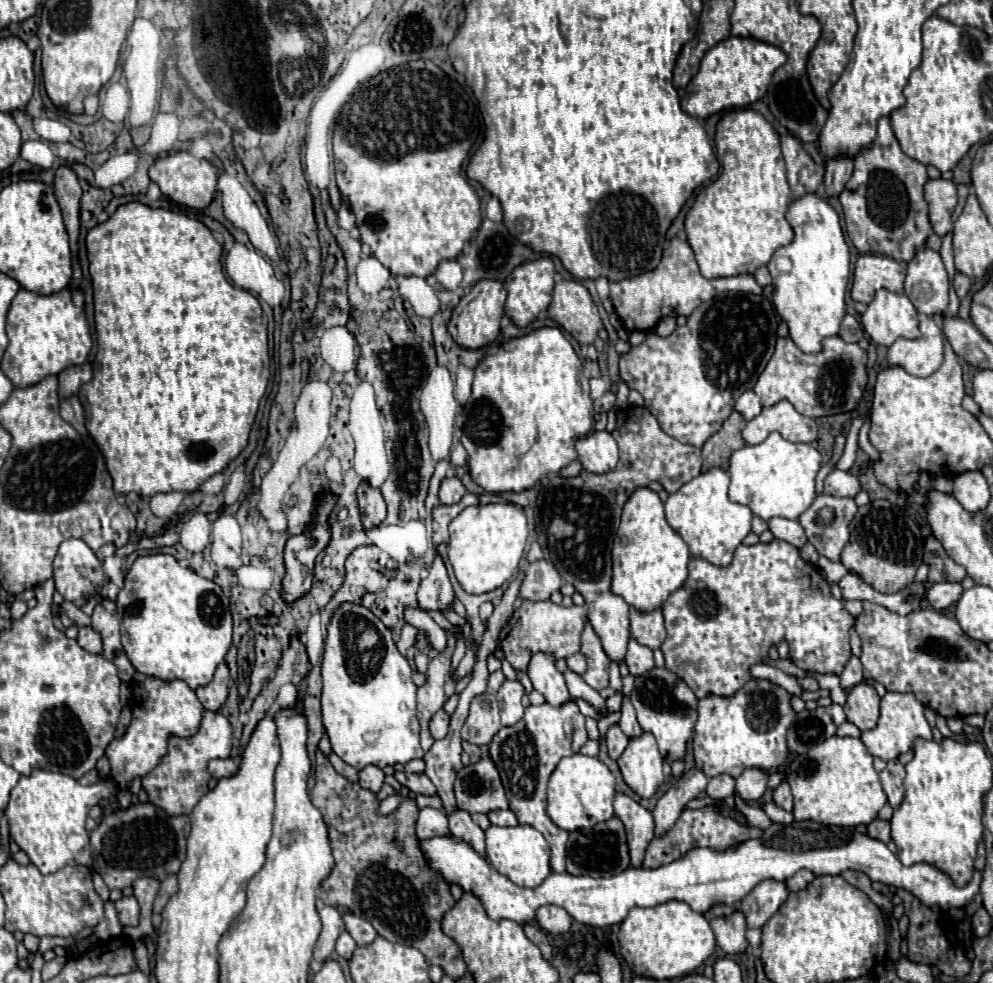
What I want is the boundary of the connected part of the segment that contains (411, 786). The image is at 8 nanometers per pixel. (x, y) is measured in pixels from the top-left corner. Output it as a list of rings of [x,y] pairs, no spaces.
[[[396,772],[394,774],[396,776],[396,780],[402,784],[402,786],[406,786],[410,792],[414,792],[414,794],[424,794],[424,796],[434,796],[438,790],[436,790],[436,786],[432,784],[432,780],[426,776],[426,774],[406,774],[406,772]]]

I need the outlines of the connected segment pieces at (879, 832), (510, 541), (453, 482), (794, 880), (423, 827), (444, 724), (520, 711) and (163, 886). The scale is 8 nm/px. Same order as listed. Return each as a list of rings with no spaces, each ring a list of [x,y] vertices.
[[[876,818],[872,824],[868,824],[868,836],[888,844],[890,842],[890,822]]]
[[[484,504],[462,510],[450,522],[448,560],[468,594],[484,594],[504,586],[518,570],[528,538],[524,510],[516,504]]]
[[[454,476],[454,478],[446,478],[440,486],[440,502],[444,506],[452,506],[456,502],[460,502],[460,498],[466,494],[466,488],[462,486],[462,482]]]
[[[800,870],[800,872],[796,872],[792,878],[786,880],[786,888],[788,888],[790,892],[798,892],[798,890],[806,888],[808,882],[812,882],[812,880],[814,880],[814,874],[812,874],[812,872]]]
[[[422,808],[418,822],[416,822],[416,838],[418,838],[418,842],[424,842],[434,836],[450,836],[448,834],[448,818],[442,810]]]
[[[438,710],[434,714],[434,718],[430,720],[430,734],[434,736],[434,740],[440,740],[448,734],[448,722],[450,722],[450,714],[446,710]]]
[[[506,680],[497,696],[502,709],[502,726],[514,726],[524,716],[524,706],[522,706],[524,688],[522,688],[522,684]]]
[[[168,876],[168,878],[164,878],[164,880],[160,882],[160,892],[158,892],[156,902],[154,902],[154,914],[160,914],[160,912],[164,910],[168,898],[170,898],[172,894],[176,894],[176,890],[178,890],[176,876]]]

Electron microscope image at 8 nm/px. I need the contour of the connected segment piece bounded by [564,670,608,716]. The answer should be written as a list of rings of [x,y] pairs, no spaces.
[[[566,670],[564,676],[566,676],[566,686],[568,686],[572,698],[582,698],[582,700],[586,700],[586,702],[588,702],[590,706],[594,706],[602,716],[608,714],[608,710],[606,710],[606,700],[604,700],[594,688],[590,688],[578,674]]]

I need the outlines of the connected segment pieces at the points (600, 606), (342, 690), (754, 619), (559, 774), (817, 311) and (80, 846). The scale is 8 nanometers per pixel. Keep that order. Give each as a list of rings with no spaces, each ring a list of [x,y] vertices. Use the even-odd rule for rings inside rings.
[[[628,408],[624,412],[618,414],[618,422],[616,422],[616,430],[612,432],[612,436],[618,440],[618,448],[620,448],[620,462],[618,466],[608,472],[608,474],[590,474],[586,470],[582,470],[580,476],[576,478],[560,478],[560,476],[548,476],[548,484],[540,490],[538,496],[538,506],[536,506],[536,534],[538,534],[538,542],[542,546],[544,558],[550,560],[560,576],[574,584],[574,588],[584,596],[586,606],[588,606],[588,620],[592,624],[592,628],[596,630],[596,634],[602,640],[604,652],[608,654],[608,658],[616,664],[624,662],[626,656],[626,648],[628,648],[628,640],[630,640],[630,614],[628,614],[628,604],[620,598],[614,596],[610,592],[610,580],[612,580],[612,560],[610,560],[610,550],[612,550],[612,536],[618,530],[620,524],[620,512],[622,506],[626,504],[626,500],[630,498],[630,494],[640,488],[640,486],[648,486],[650,482],[660,482],[664,486],[666,492],[676,492],[682,484],[690,482],[692,478],[696,478],[700,474],[702,468],[702,454],[700,448],[690,446],[690,444],[682,444],[678,440],[674,440],[672,436],[668,436],[666,432],[660,430],[656,418],[646,410],[646,408]]]
[[[342,604],[332,616],[328,626],[328,638],[322,662],[322,720],[326,734],[332,744],[332,752],[338,754],[346,764],[362,770],[364,766],[404,766],[414,758],[422,758],[420,748],[420,726],[416,718],[416,690],[412,682],[412,666],[398,652],[392,632],[364,606]]]
[[[772,540],[770,544],[758,542],[754,546],[740,544],[734,552],[734,560],[726,568],[692,558],[688,564],[688,580],[662,604],[662,614],[666,626],[666,640],[662,642],[666,668],[682,678],[696,698],[704,698],[708,694],[728,698],[736,694],[752,680],[750,666],[764,664],[768,650],[778,646],[782,640],[790,646],[790,660],[798,668],[816,674],[838,676],[852,656],[850,630],[856,624],[854,616],[850,616],[842,600],[832,596],[828,582],[818,568],[806,564],[800,558],[798,548],[782,540]]]
[[[574,754],[562,758],[550,776],[546,814],[558,828],[574,832],[580,828],[592,828],[612,818],[614,816],[612,800],[614,800],[614,776],[608,770],[608,766],[598,758]]]
[[[806,194],[794,200],[786,212],[786,220],[794,230],[794,240],[774,252],[768,270],[772,274],[774,296],[772,302],[780,318],[788,324],[792,342],[802,352],[820,352],[822,340],[828,336],[838,336],[842,320],[846,316],[846,286],[850,279],[850,249],[836,210],[828,200],[818,194]],[[778,258],[788,258],[792,268],[780,272],[776,268]]]
[[[34,770],[32,776],[22,776],[10,792],[10,802],[4,810],[10,826],[10,836],[42,874],[52,874],[68,864],[90,866],[92,856],[86,818],[94,804],[112,798],[114,792],[118,792],[118,786],[110,778],[92,786],[82,786],[78,780],[60,772]],[[70,840],[74,840],[74,846]]]

